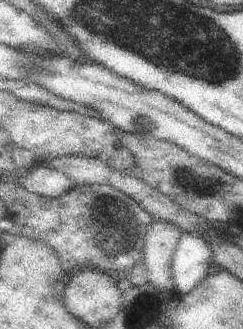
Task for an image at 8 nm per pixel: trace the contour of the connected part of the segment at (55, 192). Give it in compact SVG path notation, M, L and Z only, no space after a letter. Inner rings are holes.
M45 163L40 166L34 165L28 171L21 172L17 180L28 191L49 198L60 197L76 185L69 175Z

